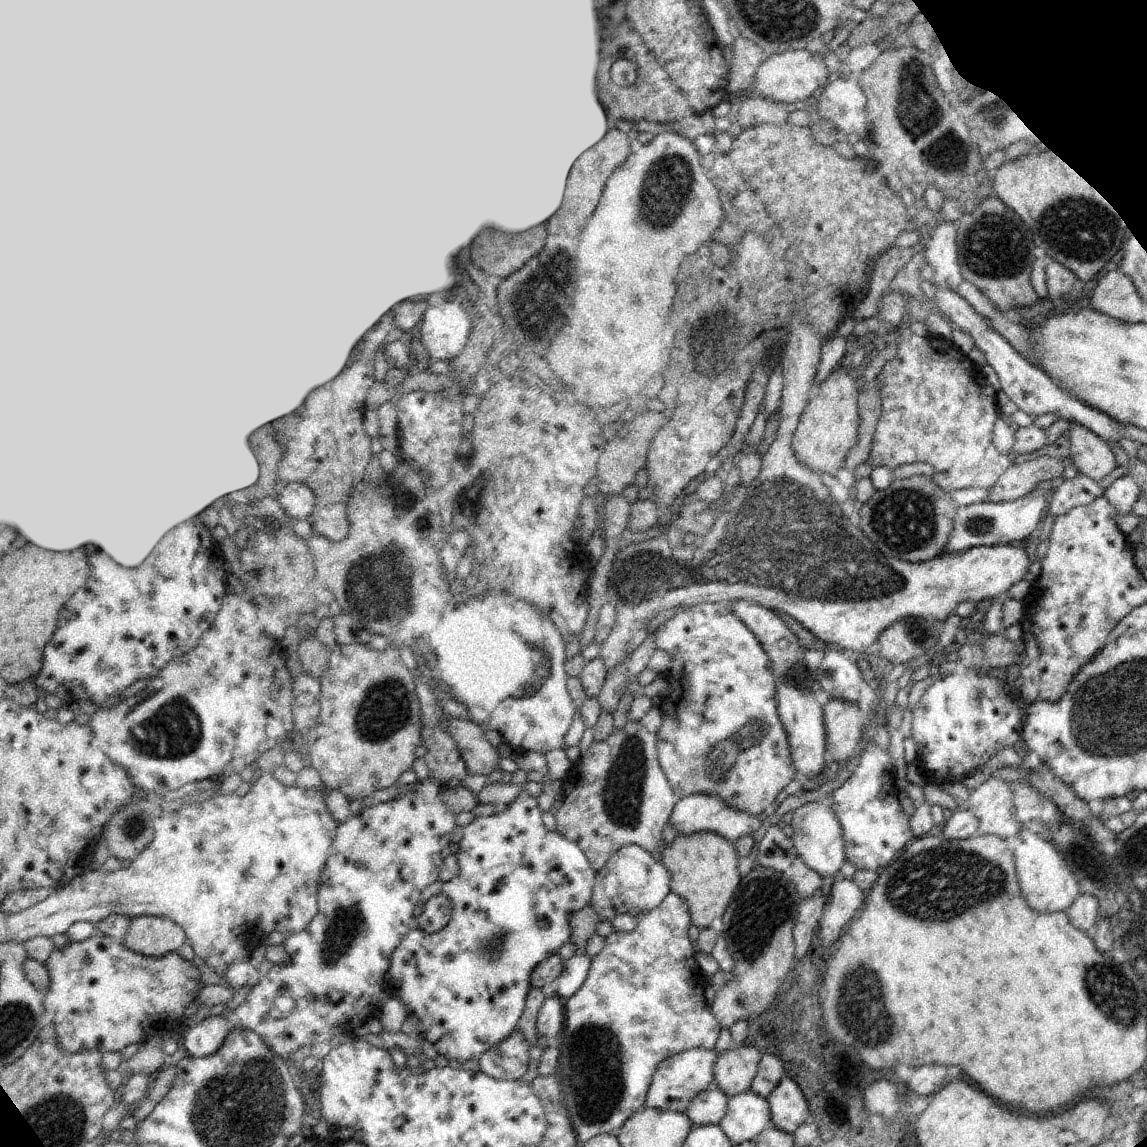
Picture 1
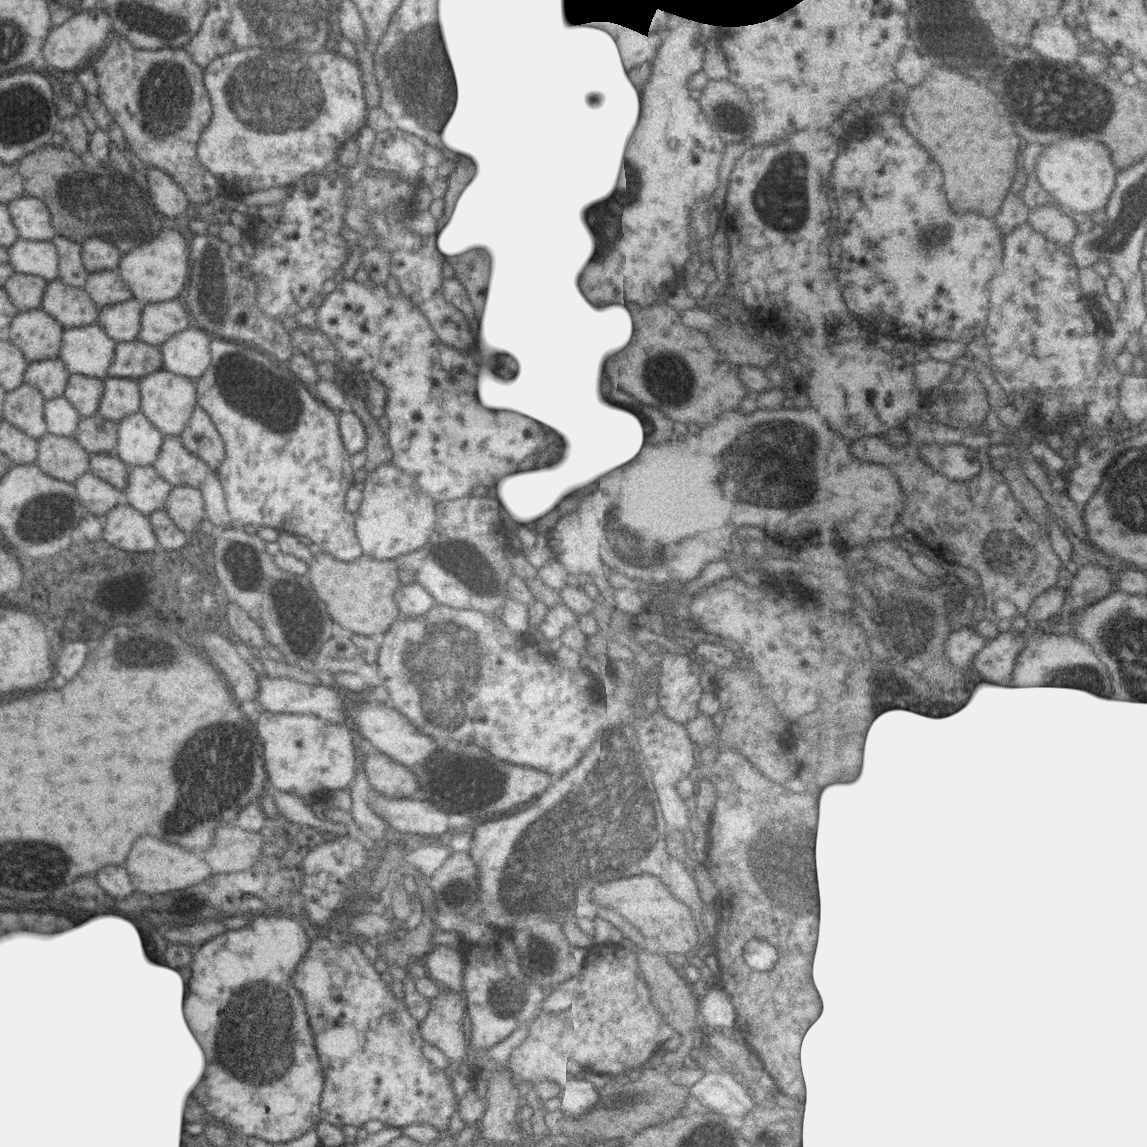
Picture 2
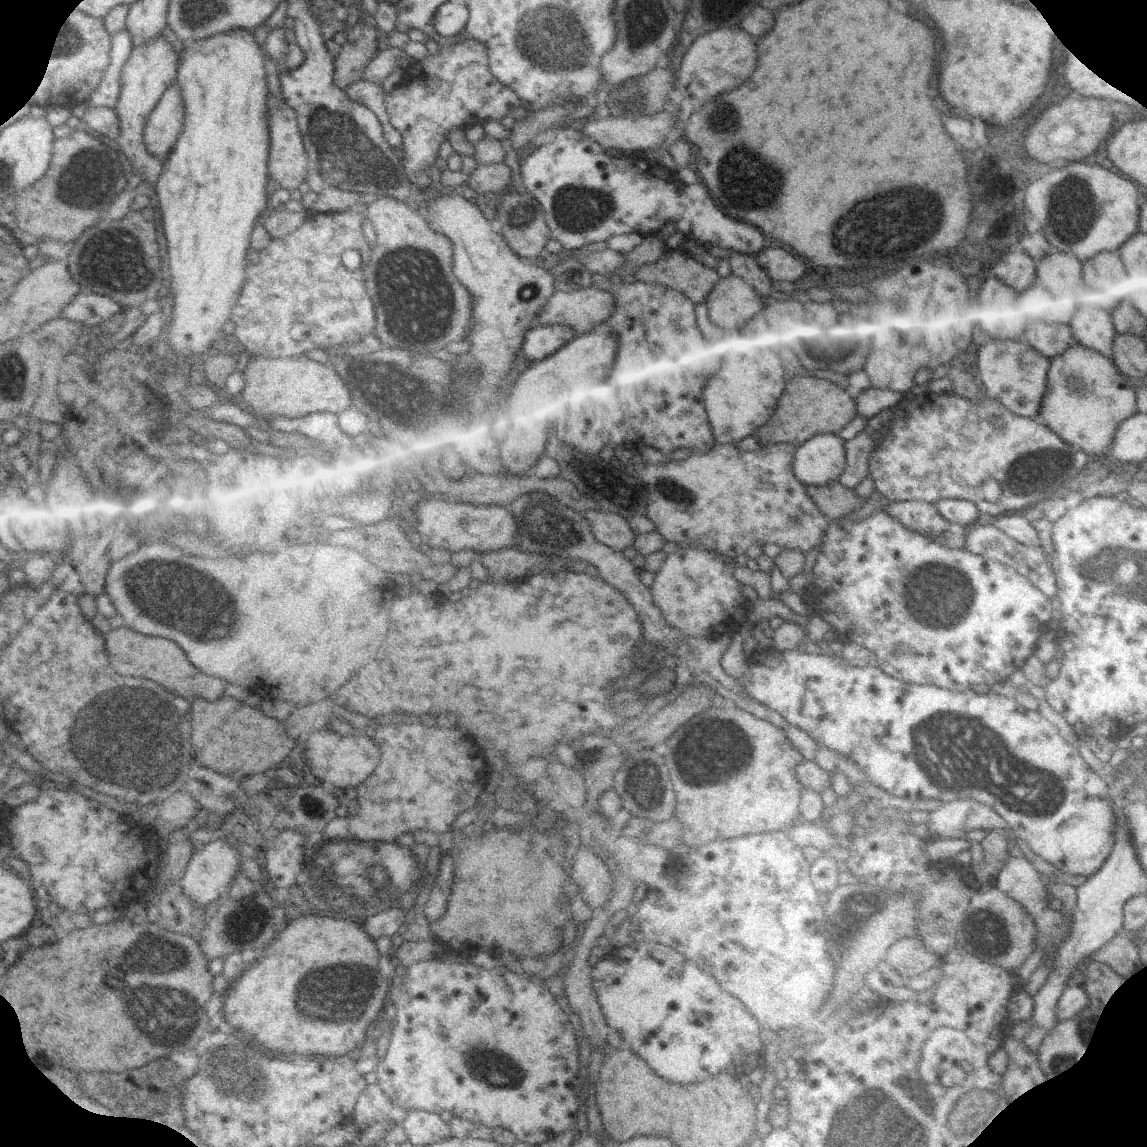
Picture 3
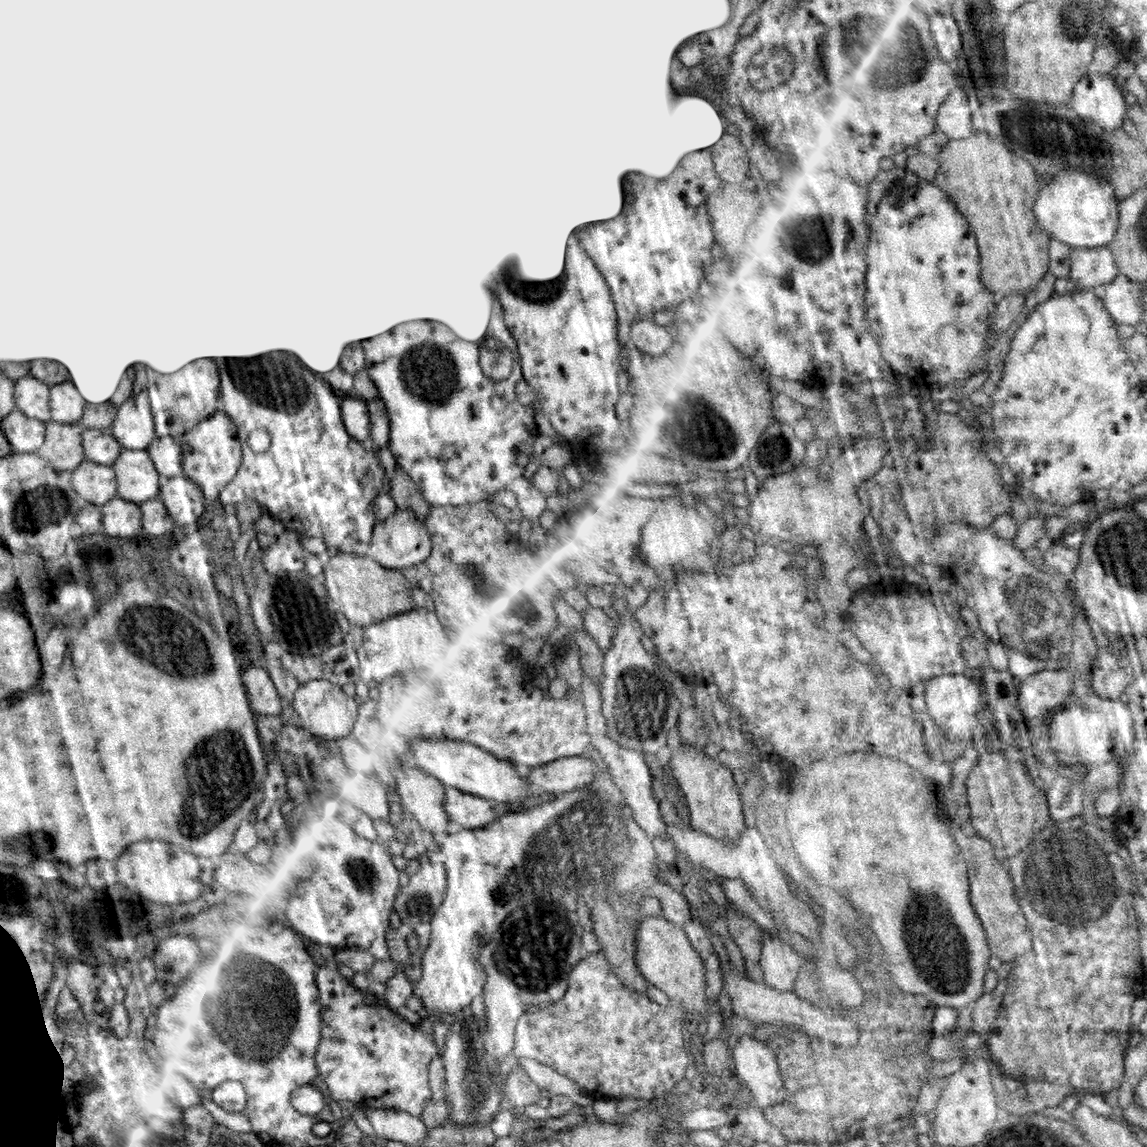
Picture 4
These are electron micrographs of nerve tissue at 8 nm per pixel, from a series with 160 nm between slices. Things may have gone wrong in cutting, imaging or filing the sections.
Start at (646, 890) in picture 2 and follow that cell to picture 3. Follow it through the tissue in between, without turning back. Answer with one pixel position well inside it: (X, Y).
(288, 386)

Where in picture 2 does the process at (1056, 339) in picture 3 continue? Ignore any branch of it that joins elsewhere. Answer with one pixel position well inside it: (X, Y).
(180, 469)

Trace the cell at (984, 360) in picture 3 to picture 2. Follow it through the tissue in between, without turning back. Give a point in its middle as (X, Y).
(200, 437)

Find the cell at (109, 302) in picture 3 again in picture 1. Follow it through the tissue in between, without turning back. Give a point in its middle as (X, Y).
(941, 255)

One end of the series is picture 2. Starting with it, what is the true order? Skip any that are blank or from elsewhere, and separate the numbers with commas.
2, 1, 4, 3

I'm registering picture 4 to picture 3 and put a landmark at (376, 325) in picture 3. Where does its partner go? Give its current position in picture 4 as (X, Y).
(587, 953)

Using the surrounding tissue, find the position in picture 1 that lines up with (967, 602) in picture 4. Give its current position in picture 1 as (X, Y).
(364, 384)

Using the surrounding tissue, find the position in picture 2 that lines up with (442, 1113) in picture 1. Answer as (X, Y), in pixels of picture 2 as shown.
(309, 241)

